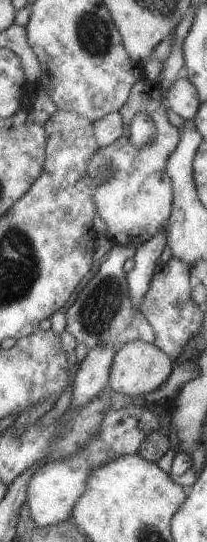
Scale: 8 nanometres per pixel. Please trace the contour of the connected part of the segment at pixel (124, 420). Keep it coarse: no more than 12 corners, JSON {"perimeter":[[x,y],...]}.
{"perimeter":[[111,409],[81,453],[41,466],[27,487],[33,521],[72,520],[89,475],[140,454],[161,419]]}

